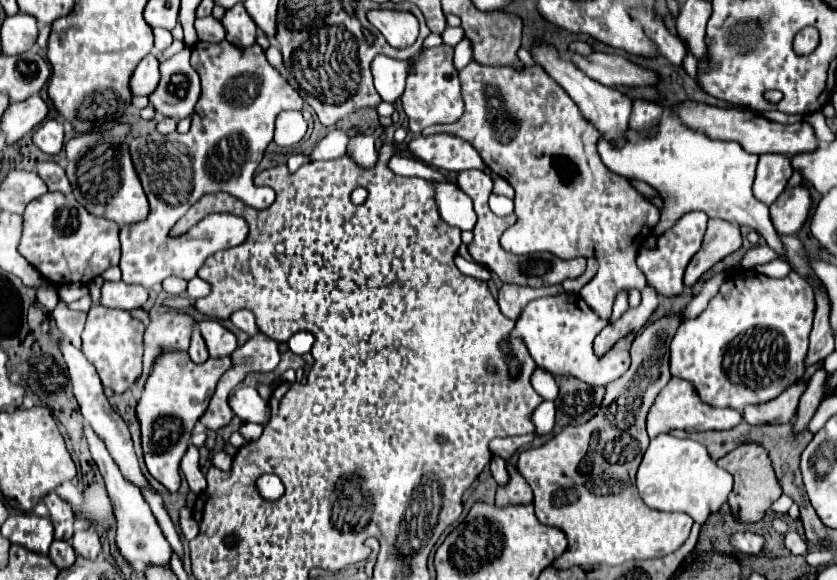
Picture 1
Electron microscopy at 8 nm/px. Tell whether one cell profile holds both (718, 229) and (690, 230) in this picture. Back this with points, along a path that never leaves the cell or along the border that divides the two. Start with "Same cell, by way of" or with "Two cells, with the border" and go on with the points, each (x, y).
Two cells, with the border (684, 287), (684, 282), (682, 281), (682, 279), (684, 279), (686, 267), (689, 265), (691, 258), (701, 249), (702, 241), (708, 226), (708, 219)

